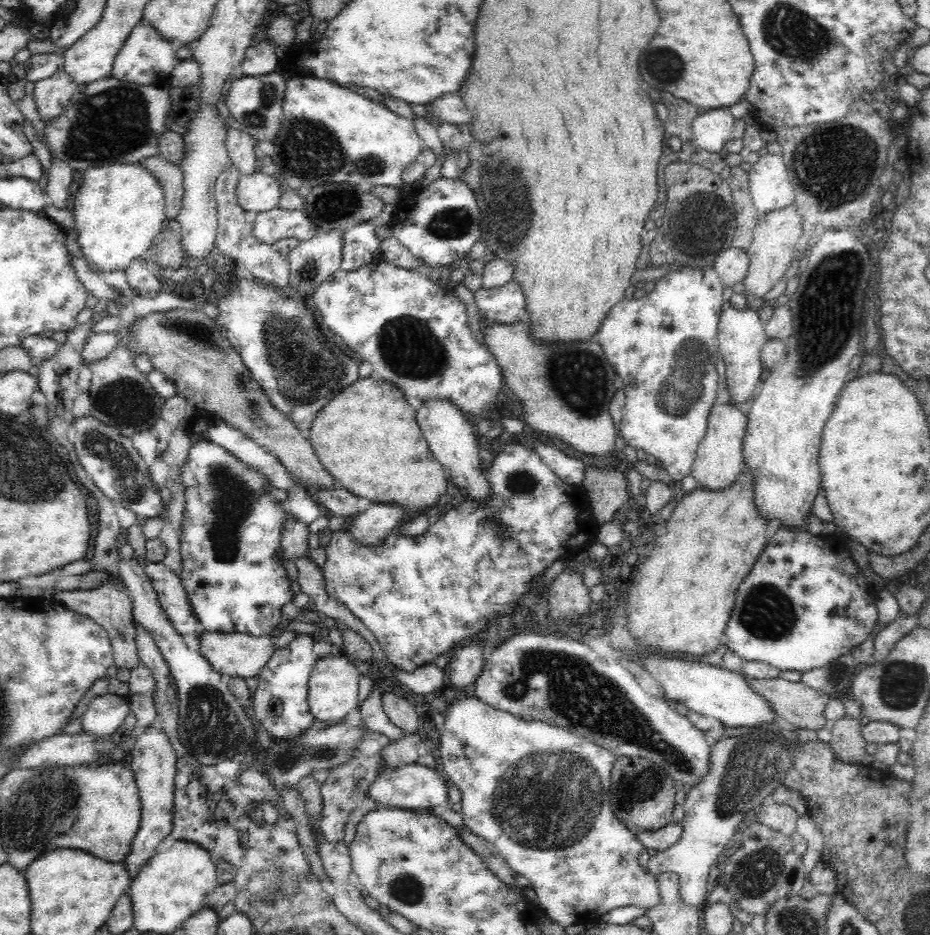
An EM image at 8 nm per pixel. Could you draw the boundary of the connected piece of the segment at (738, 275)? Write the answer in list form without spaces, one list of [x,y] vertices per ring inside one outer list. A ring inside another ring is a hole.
[[[730,247],[716,258],[713,267],[725,287],[733,287],[738,282],[743,283],[749,271],[749,256],[747,251]]]

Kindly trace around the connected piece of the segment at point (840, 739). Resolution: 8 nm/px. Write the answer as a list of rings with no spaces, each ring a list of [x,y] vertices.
[[[845,713],[840,720],[830,724],[831,741],[833,753],[838,760],[871,766],[872,755],[866,753],[867,742],[860,734],[864,721],[855,719]]]

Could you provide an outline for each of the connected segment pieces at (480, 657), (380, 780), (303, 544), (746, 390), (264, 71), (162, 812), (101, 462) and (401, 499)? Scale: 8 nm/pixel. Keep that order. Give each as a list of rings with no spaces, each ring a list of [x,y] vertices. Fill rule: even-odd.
[[[479,640],[475,642],[454,650],[452,657],[448,658],[445,671],[451,680],[449,687],[464,687],[467,690],[473,687],[485,664],[483,643]]]
[[[418,763],[382,770],[368,786],[368,797],[376,808],[418,811],[448,807],[446,782],[434,770]]]
[[[290,514],[286,519],[281,536],[283,556],[291,560],[308,559],[308,561],[314,563],[310,556],[309,533],[308,527]]]
[[[730,301],[723,302],[717,327],[717,354],[726,365],[727,391],[734,405],[746,406],[746,400],[756,388],[763,371],[760,363],[761,351],[767,342],[764,326],[757,311],[750,308],[736,309]]]
[[[264,38],[263,40],[259,39],[246,51],[245,59],[240,68],[244,75],[269,76],[275,75],[279,63],[274,47]]]
[[[155,724],[139,730],[135,747],[132,751],[131,768],[135,773],[140,801],[142,801],[142,826],[134,837],[130,852],[124,861],[126,869],[132,877],[148,863],[154,854],[154,848],[160,844],[164,836],[168,836],[173,828],[173,794],[174,776],[176,774],[176,755],[172,743],[166,733]]]
[[[92,416],[77,417],[73,425],[76,428],[73,447],[80,465],[92,483],[102,491],[102,496],[114,501],[120,508],[132,510],[138,518],[149,519],[160,514],[167,516],[160,492],[152,484],[149,468],[138,455],[128,433],[102,424]]]
[[[378,376],[356,380],[324,405],[309,428],[309,441],[325,470],[354,496],[375,503],[400,504],[415,513],[428,510],[446,492],[448,478],[426,444],[417,421],[417,411],[408,404],[402,390]]]

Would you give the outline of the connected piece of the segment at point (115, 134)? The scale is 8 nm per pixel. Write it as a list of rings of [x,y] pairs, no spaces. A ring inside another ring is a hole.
[[[107,78],[87,84],[79,90],[75,99],[70,100],[60,118],[48,122],[45,129],[46,141],[51,156],[63,160],[72,170],[88,170],[90,167],[103,167],[109,164],[134,164],[158,152],[156,138],[166,132],[166,119],[169,116],[171,100],[168,97],[170,86],[144,86],[136,83]]]

